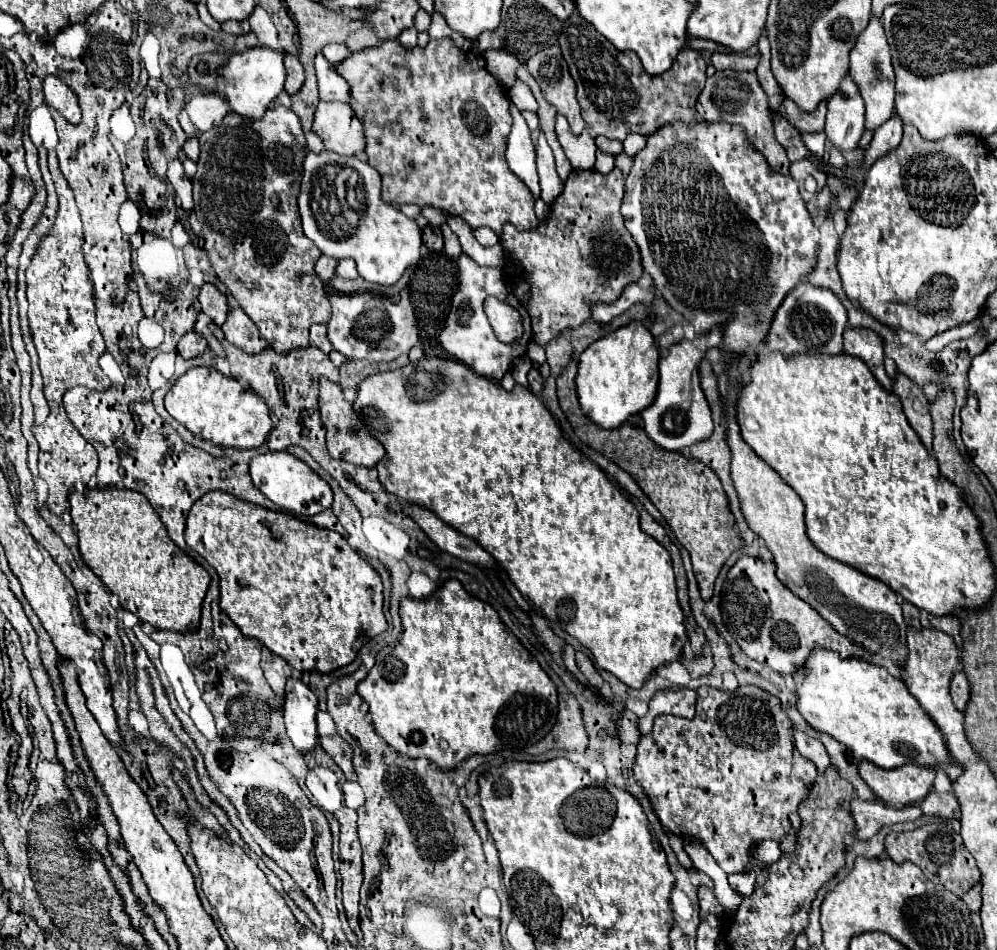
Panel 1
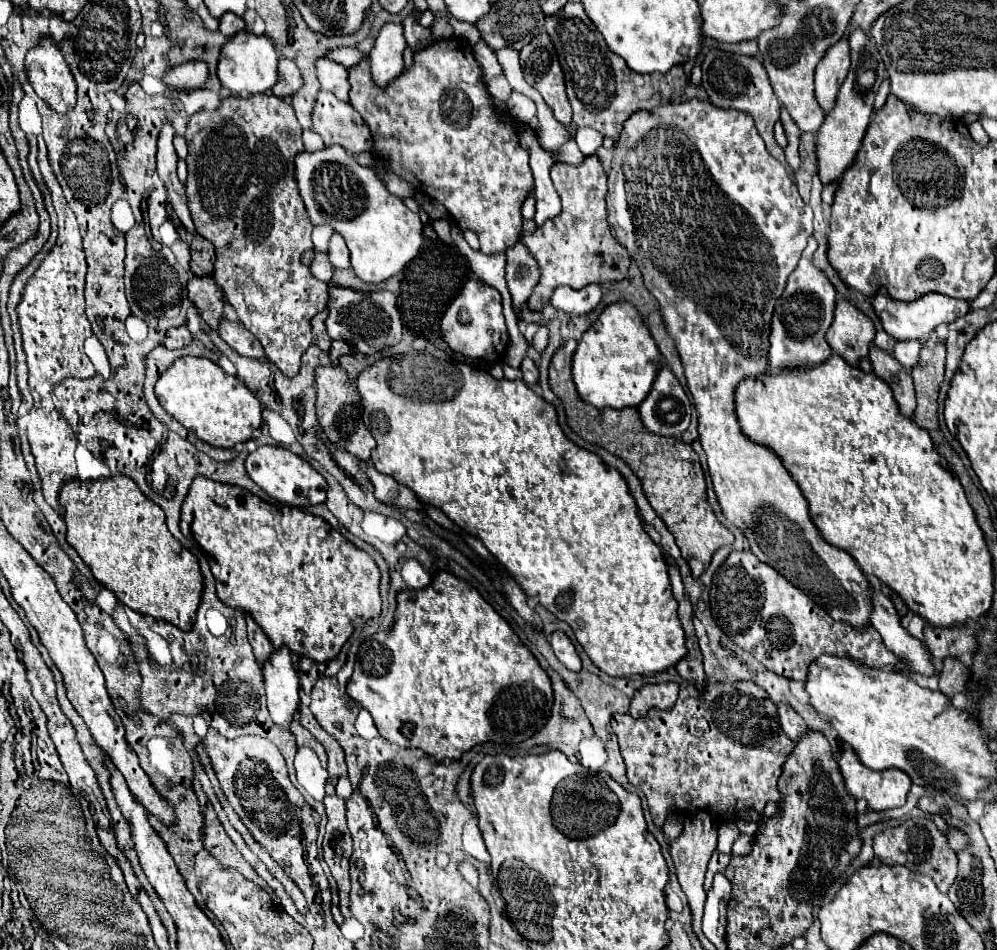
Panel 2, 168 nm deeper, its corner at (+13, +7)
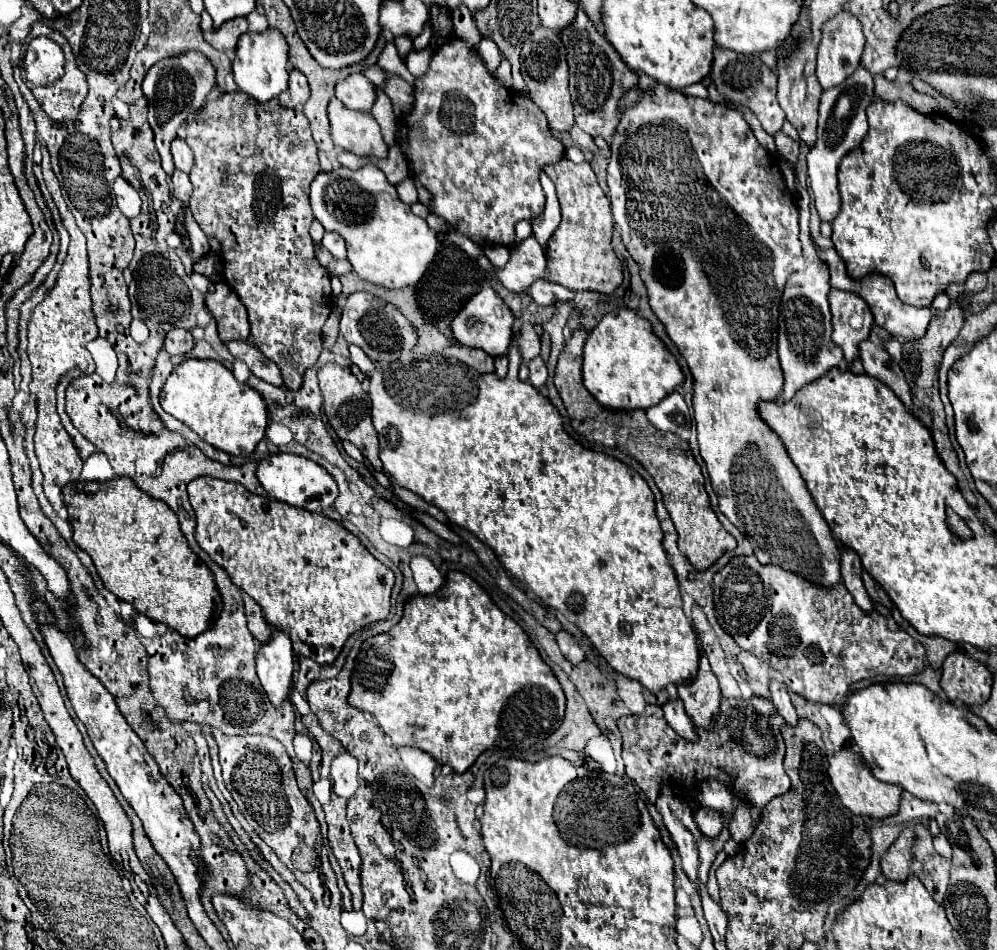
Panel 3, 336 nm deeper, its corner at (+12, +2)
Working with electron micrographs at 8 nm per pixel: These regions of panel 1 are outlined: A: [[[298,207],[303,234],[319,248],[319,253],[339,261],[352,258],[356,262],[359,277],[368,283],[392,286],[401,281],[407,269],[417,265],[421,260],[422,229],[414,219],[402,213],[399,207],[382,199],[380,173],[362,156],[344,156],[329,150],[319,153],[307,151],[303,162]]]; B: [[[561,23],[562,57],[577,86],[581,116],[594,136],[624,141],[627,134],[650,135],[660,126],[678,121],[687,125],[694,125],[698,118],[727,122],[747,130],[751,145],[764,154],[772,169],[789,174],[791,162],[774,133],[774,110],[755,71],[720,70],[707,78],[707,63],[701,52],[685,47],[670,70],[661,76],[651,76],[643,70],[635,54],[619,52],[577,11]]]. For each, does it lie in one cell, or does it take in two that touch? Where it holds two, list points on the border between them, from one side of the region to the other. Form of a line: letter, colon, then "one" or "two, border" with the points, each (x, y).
A: one
B: two, border (707, 78), (695, 104), (698, 117)

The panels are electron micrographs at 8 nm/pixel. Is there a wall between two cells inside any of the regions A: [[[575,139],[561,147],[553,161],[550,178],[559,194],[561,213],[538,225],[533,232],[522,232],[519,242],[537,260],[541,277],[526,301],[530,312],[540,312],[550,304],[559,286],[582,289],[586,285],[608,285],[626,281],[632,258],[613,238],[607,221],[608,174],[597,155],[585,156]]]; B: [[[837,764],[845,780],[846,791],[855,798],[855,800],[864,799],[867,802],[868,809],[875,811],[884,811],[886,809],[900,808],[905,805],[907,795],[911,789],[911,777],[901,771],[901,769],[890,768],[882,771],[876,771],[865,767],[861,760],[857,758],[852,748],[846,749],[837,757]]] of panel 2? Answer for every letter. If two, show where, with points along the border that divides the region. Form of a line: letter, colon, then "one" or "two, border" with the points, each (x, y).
A: two, border (586, 157), (578, 165), (555, 160)
B: one

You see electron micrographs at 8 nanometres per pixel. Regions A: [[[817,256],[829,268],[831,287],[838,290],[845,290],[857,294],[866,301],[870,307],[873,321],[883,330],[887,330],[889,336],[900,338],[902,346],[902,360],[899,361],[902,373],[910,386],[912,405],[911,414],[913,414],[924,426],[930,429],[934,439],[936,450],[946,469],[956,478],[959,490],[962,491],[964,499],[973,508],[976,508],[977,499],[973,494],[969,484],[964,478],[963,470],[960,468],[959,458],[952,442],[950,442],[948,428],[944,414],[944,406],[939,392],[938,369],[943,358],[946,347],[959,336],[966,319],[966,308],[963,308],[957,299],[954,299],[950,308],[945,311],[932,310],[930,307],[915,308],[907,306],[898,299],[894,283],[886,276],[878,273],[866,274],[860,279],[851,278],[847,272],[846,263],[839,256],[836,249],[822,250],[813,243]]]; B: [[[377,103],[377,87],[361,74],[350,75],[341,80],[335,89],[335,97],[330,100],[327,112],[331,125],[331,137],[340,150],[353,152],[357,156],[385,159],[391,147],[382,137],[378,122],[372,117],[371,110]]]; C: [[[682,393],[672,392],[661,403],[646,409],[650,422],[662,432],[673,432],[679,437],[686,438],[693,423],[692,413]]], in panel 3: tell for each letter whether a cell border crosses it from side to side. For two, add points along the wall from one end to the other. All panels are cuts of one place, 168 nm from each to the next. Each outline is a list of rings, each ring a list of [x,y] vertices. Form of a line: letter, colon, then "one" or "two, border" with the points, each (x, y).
A: two, border (935, 313), (920, 336), (900, 339)
B: two, border (334, 97), (337, 97), (347, 107), (370, 112)
C: one

